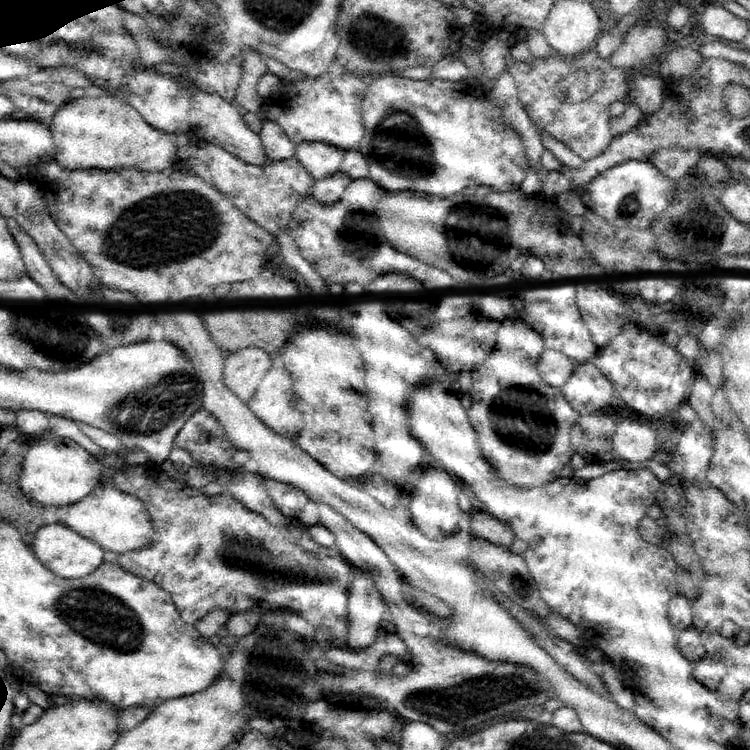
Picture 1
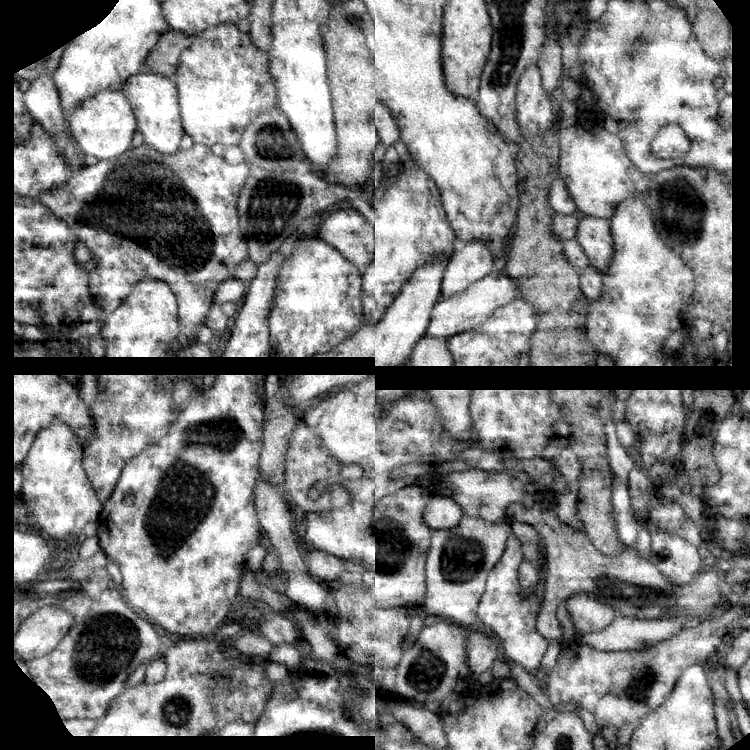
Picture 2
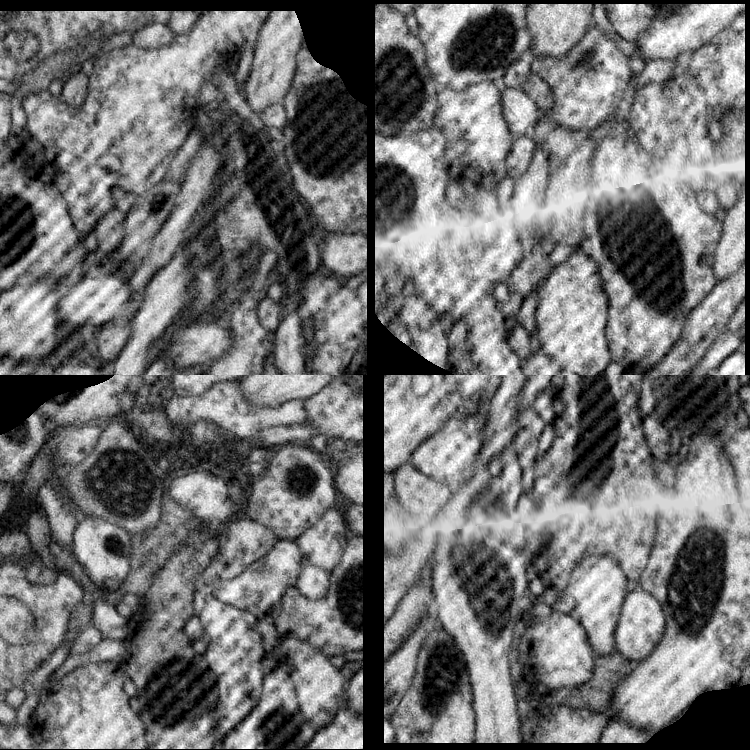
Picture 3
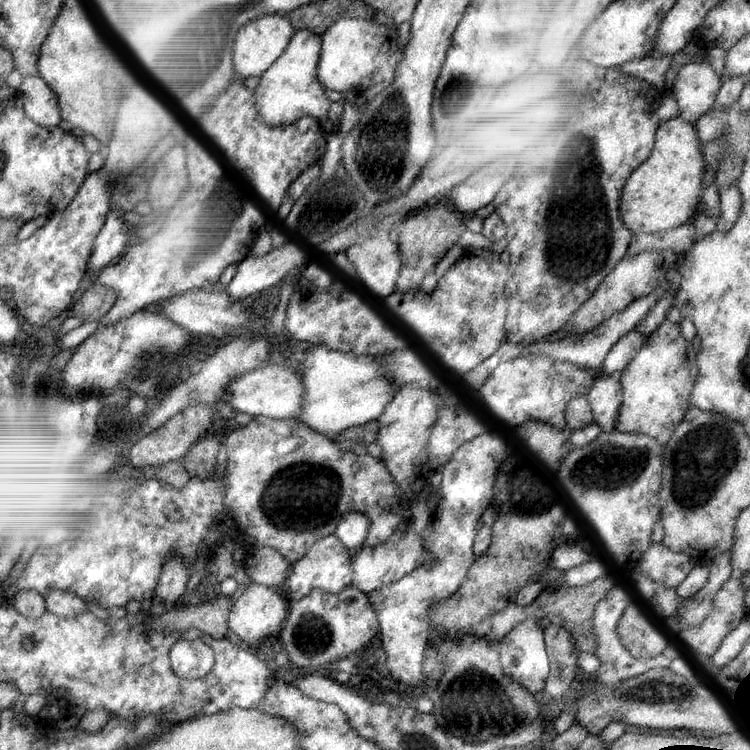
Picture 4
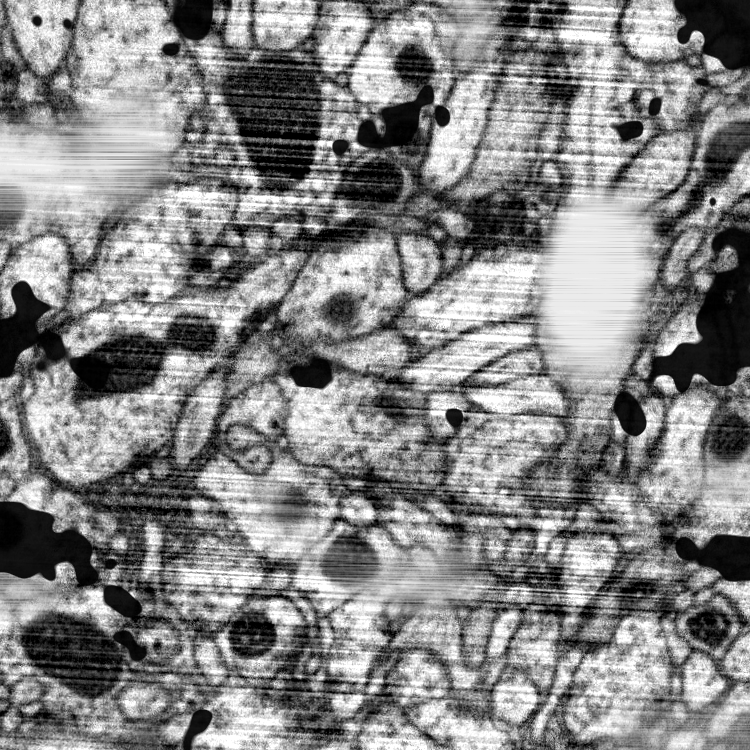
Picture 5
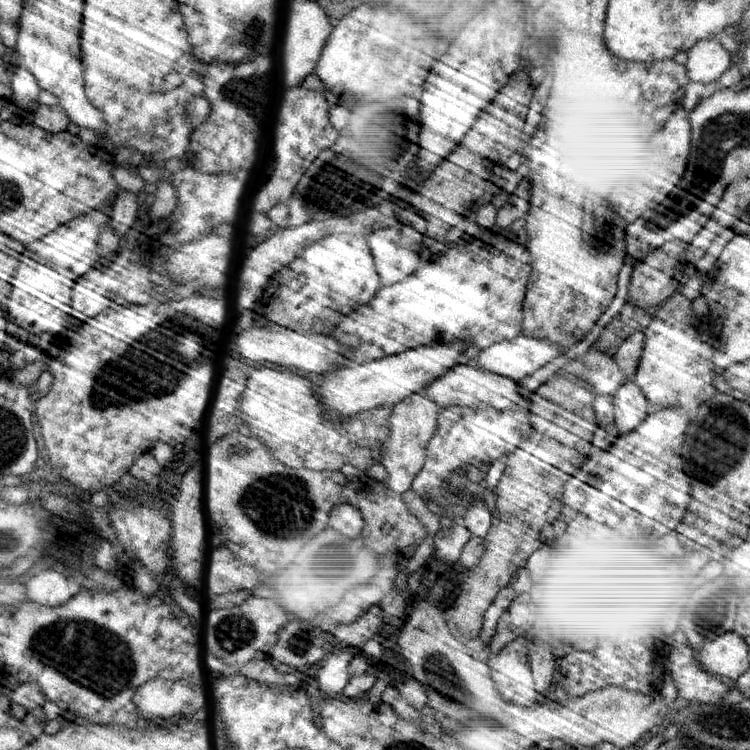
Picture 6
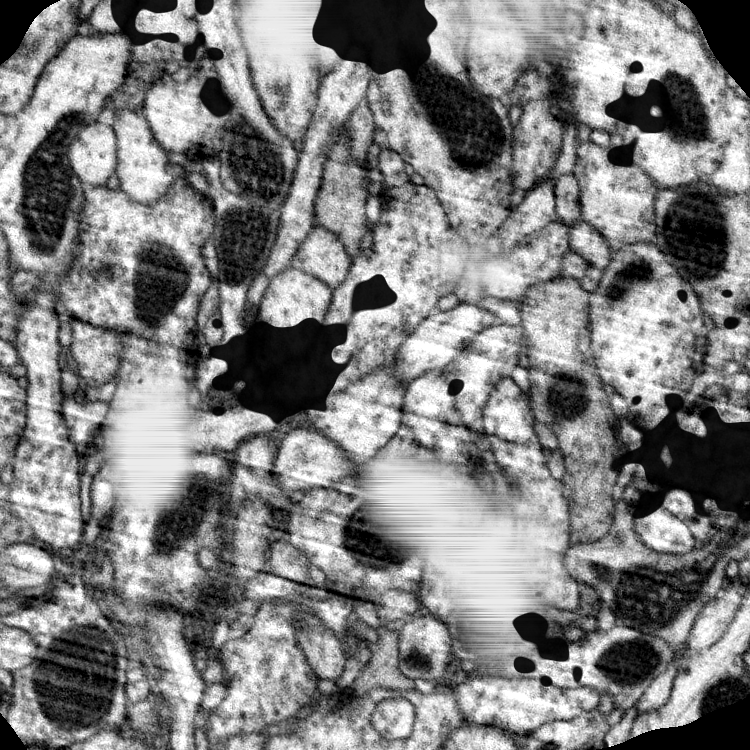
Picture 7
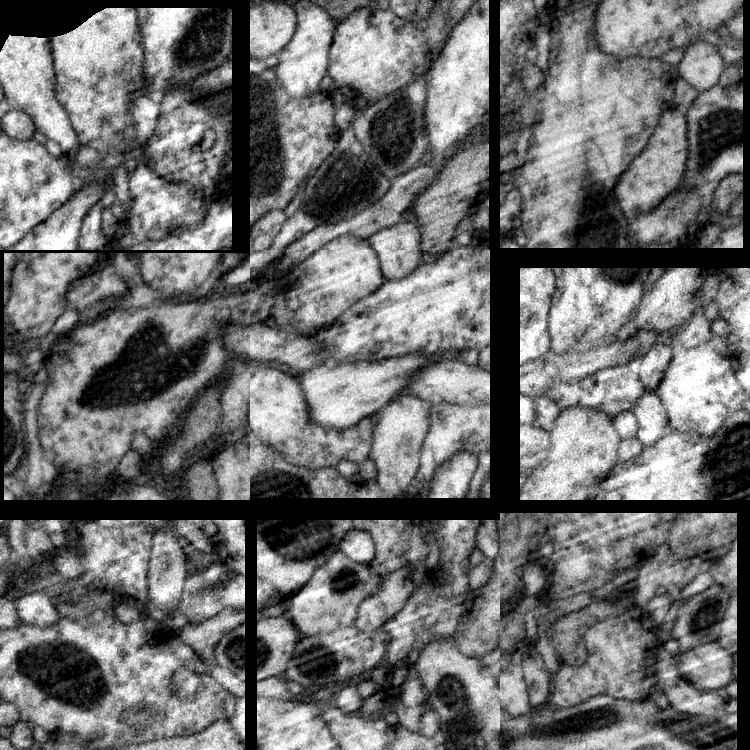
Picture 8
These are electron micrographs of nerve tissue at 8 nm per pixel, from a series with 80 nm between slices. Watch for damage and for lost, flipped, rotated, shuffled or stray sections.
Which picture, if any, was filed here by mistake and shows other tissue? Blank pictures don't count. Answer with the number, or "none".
none

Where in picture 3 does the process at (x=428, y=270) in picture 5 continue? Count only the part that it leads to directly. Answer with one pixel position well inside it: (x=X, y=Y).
(x=420, y=497)

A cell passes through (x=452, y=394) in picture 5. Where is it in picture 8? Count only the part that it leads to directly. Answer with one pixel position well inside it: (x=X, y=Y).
(x=401, y=428)

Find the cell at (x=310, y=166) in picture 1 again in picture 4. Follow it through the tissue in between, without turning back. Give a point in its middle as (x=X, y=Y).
(x=605, y=395)

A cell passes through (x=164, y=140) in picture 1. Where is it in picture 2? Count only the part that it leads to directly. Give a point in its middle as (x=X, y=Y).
(x=467, y=29)

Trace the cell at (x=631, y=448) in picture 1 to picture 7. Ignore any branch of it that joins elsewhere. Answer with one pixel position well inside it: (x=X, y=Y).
(x=426, y=651)

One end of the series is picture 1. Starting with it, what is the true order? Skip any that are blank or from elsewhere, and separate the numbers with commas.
1, 3, 4, 7, 8, 6, 2, 5

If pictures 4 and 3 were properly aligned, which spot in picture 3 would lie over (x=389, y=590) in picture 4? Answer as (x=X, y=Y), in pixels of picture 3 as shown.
(x=250, y=552)

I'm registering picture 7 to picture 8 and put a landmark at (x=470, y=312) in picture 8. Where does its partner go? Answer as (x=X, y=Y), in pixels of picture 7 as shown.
(x=425, y=265)

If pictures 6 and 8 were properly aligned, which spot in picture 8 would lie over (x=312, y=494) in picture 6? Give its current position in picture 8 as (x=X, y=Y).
(x=311, y=492)

